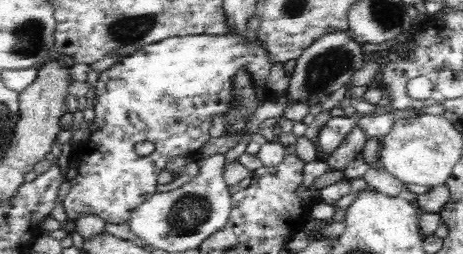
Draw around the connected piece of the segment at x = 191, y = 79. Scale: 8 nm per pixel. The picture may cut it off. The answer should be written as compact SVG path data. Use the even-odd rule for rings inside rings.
M233 33L200 34L166 38L142 46L141 50L120 57L113 66L100 72L95 86L96 97L90 104L94 108L98 128L77 150L77 175L69 181L71 190L63 202L69 221L73 222L82 215L95 215L105 223L125 223L135 207L156 194L157 176L166 170L167 162L175 156L195 156L195 152L210 138L212 117L229 114L233 76L237 70L242 67L248 70L252 75L252 85L260 90L265 100L265 82L273 65L269 53L257 41L257 33L250 37L239 37ZM137 142L153 142L155 150L148 156L140 156L135 152Z

